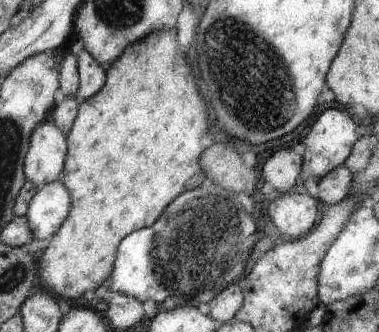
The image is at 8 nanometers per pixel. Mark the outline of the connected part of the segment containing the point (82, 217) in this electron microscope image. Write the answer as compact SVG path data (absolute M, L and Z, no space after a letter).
M174 30L154 32L154 34L150 34L142 41L130 45L125 50L125 53L117 60L114 60L111 65L105 71L106 82L104 88L94 94L92 98L88 98L79 104L74 125L70 128L68 135L69 150L65 158L65 170L62 172L61 177L66 190L70 191L70 200L72 200L70 202L70 215L65 222L62 222L62 226L58 228L57 234L54 234L54 237L51 238L50 245L42 252L42 257L39 260L40 276L38 276L38 280L40 280L44 290L54 295L58 300L66 300L72 305L77 303L90 290L96 290L96 288L100 288L108 282L110 272L114 267L114 256L117 254L118 246L121 245L123 240L136 230L153 226L154 222L161 218L160 214L165 213L166 206L169 206L170 202L173 202L178 194L183 194L184 190L188 188L188 182L194 182L194 187L198 187L198 184L202 184L202 180L206 178L205 170L202 170L200 164L200 154L203 154L202 150L204 150L202 144L200 144L200 138L210 128L210 124L208 124L208 106L202 100L202 96L198 94L196 78L192 74L190 64L178 52L178 40Z

